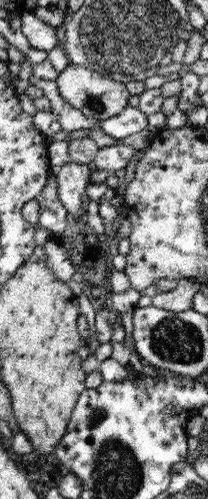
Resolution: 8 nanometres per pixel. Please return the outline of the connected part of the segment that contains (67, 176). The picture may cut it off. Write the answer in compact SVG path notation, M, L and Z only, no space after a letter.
M71 162L56 170L58 196L70 220L83 216L84 192L90 184L88 165Z

